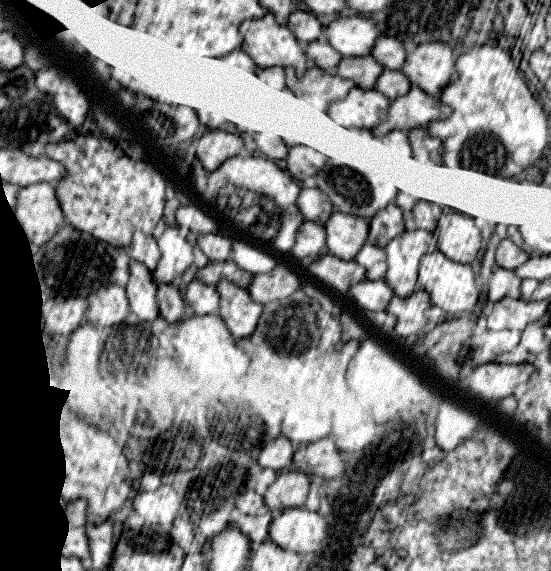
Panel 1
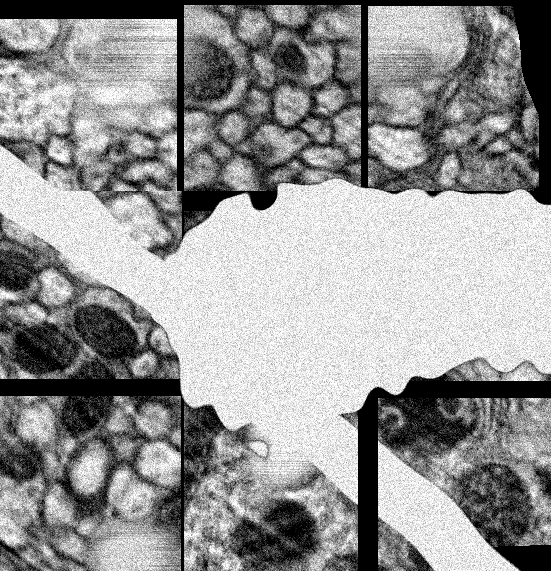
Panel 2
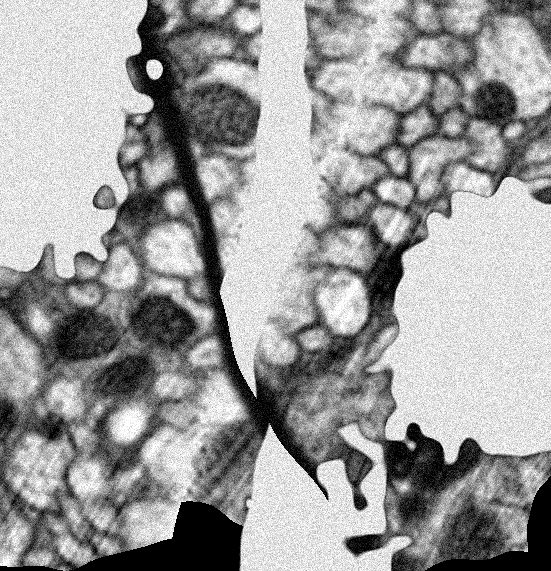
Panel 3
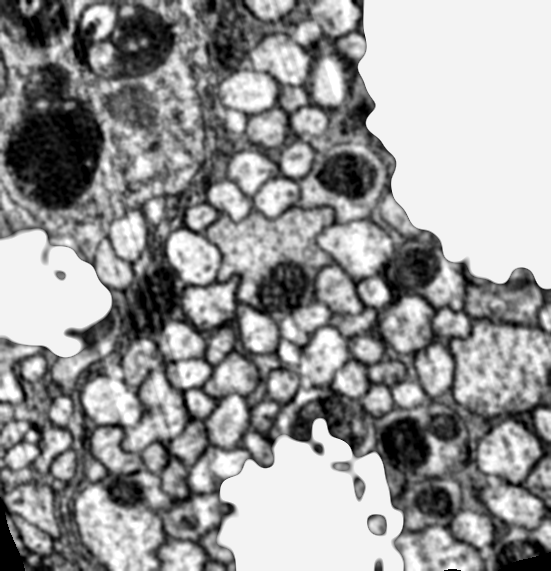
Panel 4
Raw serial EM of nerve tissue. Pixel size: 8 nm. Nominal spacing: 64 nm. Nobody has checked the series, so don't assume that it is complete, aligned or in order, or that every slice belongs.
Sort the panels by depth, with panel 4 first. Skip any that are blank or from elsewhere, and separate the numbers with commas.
4, 3, 2, 1

